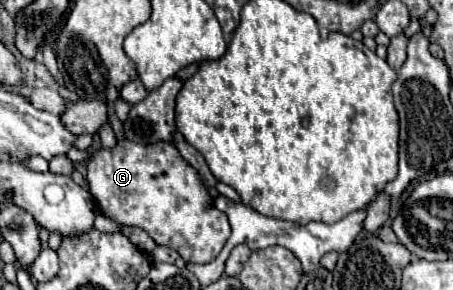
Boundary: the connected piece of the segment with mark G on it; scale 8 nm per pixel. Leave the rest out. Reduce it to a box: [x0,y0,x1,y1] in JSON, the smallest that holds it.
[87,140,231,264]

